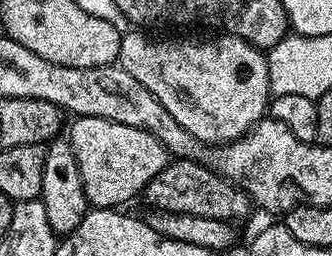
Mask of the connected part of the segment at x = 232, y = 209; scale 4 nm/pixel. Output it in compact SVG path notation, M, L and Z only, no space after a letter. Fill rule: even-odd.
M173 160L159 176L146 184L143 191L146 207L166 210L168 214L186 214L187 216L207 216L215 220L238 220L251 207L251 199L244 190L238 190L232 182L192 160Z

